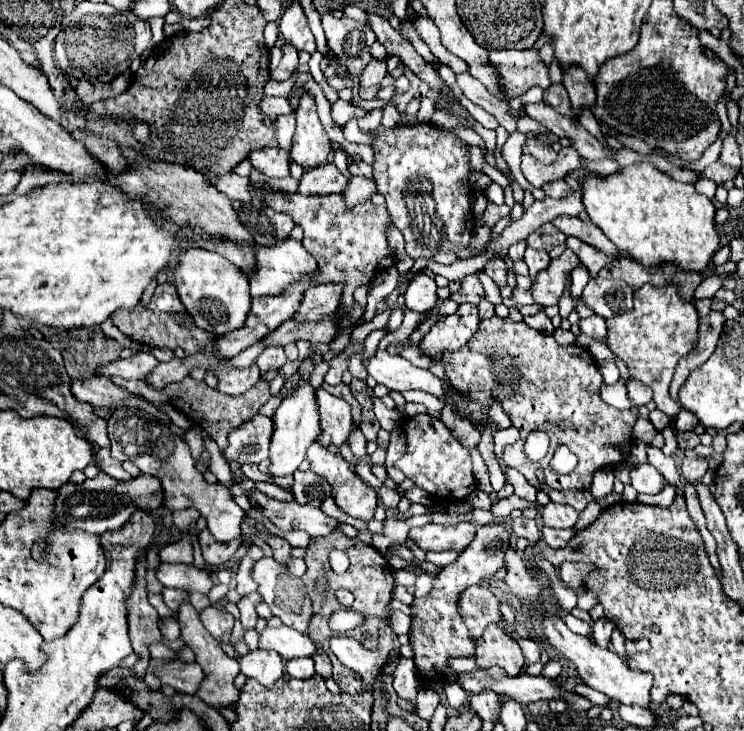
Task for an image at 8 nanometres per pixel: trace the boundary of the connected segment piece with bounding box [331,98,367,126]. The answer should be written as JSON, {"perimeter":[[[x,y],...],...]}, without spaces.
{"perimeter":[[[337,100],[333,106],[331,106],[331,116],[333,116],[333,120],[337,122],[337,124],[347,124],[351,118],[353,118],[353,114],[357,116],[357,118],[361,118],[361,116],[365,116],[367,112],[365,110],[361,110],[361,108],[357,108],[357,106],[353,106],[353,104],[349,104],[349,102],[345,102],[345,100]]]}

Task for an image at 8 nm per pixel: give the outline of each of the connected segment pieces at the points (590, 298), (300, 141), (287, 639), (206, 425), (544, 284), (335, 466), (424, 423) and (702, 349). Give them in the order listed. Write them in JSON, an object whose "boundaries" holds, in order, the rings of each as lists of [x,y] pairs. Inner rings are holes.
{"boundaries":[[[[591,278],[589,284],[583,288],[581,302],[607,320],[631,310],[633,288],[627,286],[623,280]]],[[[303,94],[297,108],[297,128],[291,144],[291,160],[305,170],[317,168],[329,160],[331,144],[317,116],[315,100]]],[[[267,626],[265,630],[261,630],[259,632],[259,648],[275,650],[277,654],[281,654],[283,660],[315,654],[313,640],[307,634],[301,634],[289,626],[279,626],[279,628]]],[[[111,378],[113,384],[125,388],[127,392],[135,392],[135,394],[143,394],[147,400],[151,402],[163,402],[163,404],[171,404],[177,410],[181,410],[185,416],[189,416],[197,426],[201,426],[203,430],[207,430],[211,434],[211,438],[219,444],[219,448],[223,450],[227,446],[227,436],[233,428],[241,426],[245,420],[253,418],[259,408],[271,398],[269,394],[269,384],[267,382],[259,382],[255,384],[251,390],[247,390],[241,396],[227,396],[221,394],[215,388],[209,388],[205,382],[197,382],[193,378],[183,378],[183,382],[173,382],[169,384],[165,390],[153,390],[149,384],[141,382],[141,380],[123,380],[123,378]]],[[[569,248],[553,258],[547,266],[547,270],[541,270],[539,272],[539,278],[533,280],[529,292],[533,296],[533,300],[537,304],[543,304],[543,306],[553,306],[559,302],[561,298],[561,292],[567,284],[567,278],[569,278],[569,272],[579,264],[579,258],[575,252],[571,252]]],[[[315,442],[307,450],[307,460],[311,462],[311,470],[327,478],[327,482],[333,486],[335,504],[343,512],[361,520],[373,518],[379,498],[375,490],[353,472],[351,464],[345,458],[331,454],[327,448]]],[[[417,414],[413,418],[407,418],[401,424],[407,452],[403,458],[395,464],[409,480],[415,482],[417,488],[425,490],[433,500],[439,502],[453,502],[467,498],[475,488],[475,478],[471,472],[471,456],[469,450],[465,450],[449,432],[447,426],[443,426],[441,420],[429,416],[429,414]]],[[[711,312],[709,316],[705,316],[699,322],[699,340],[697,340],[695,348],[679,360],[679,366],[675,370],[675,376],[671,382],[671,396],[673,398],[677,398],[677,392],[683,386],[683,382],[687,380],[689,372],[693,368],[699,368],[709,358],[709,354],[715,350],[715,344],[717,344],[721,330],[723,330],[723,324],[725,324],[723,312]]]]}

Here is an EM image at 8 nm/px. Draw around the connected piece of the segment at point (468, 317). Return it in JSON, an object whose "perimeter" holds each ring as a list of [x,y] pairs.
{"perimeter":[[[459,304],[455,314],[443,316],[431,326],[419,348],[427,358],[439,358],[445,350],[459,350],[461,346],[465,346],[473,338],[477,326],[477,306]]]}

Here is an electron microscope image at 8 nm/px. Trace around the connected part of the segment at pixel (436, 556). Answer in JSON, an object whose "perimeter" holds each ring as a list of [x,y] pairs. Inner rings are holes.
{"perimeter":[[[449,550],[449,552],[446,551],[441,553],[427,552],[426,560],[435,565],[438,565],[439,568],[443,568],[443,566],[453,563],[458,556],[459,556],[459,553],[458,552],[456,553],[456,551],[454,550]]]}

